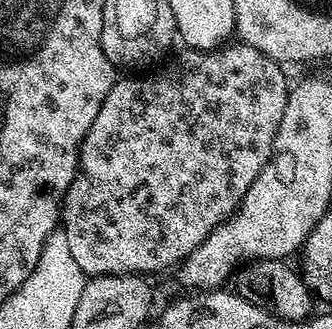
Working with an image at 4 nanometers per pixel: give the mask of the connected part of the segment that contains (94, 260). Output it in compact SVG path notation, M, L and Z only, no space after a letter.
M230 41L221 47L215 47L212 51L196 51L193 49L182 49L182 52L171 61L167 67L162 67L159 71L154 71L151 75L140 75L144 73L134 73L131 79L115 78L112 89L108 89L108 97L104 97L104 105L100 105L100 113L96 113L96 121L92 121L92 129L88 129L88 133L82 142L82 148L78 154L78 172L72 181L72 185L68 189L68 193L62 199L62 210L60 212L60 230L64 233L64 237L68 237L68 250L72 252L72 258L76 261L76 265L80 265L80 269L88 276L95 275L141 275L149 276L149 271L162 271L165 267L173 268L175 265L181 264L183 259L191 254L207 239L212 233L212 229L216 229L222 223L226 222L242 203L244 193L248 193L248 189L252 189L252 181L256 181L256 177L260 177L260 173L264 169L264 165L268 165L268 161L274 152L274 138L280 129L280 120L284 118L284 105L288 105L288 97L290 96L291 84L286 83L286 75L283 64L276 62L272 57L268 57L264 53L260 53L260 49L252 49L252 45L241 41Z

